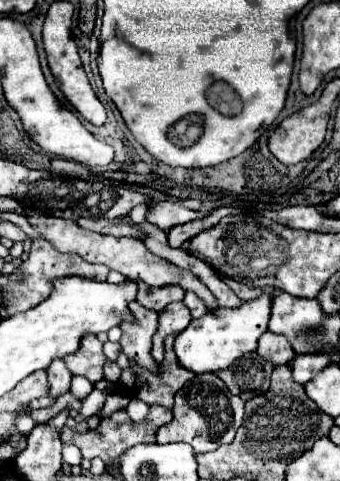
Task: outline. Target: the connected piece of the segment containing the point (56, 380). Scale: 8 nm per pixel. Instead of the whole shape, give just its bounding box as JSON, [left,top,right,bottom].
[46,360,72,400]

